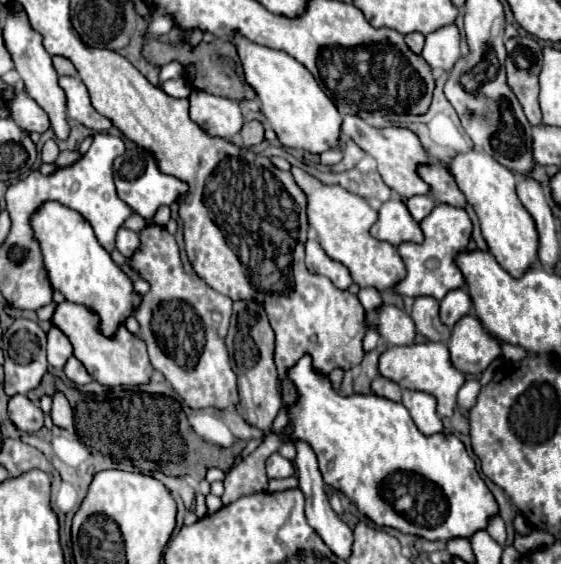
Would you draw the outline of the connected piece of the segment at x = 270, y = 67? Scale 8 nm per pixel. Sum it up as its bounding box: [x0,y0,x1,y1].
[231,34,341,154]

